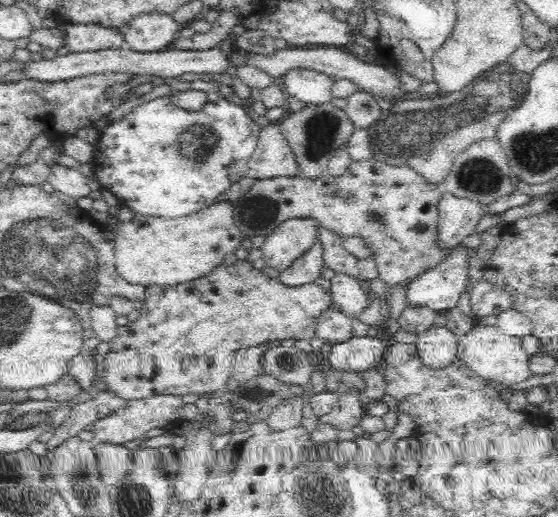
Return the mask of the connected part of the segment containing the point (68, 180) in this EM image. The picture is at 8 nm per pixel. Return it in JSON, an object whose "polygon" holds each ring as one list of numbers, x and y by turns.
{"polygon":[[54,164,51,169,52,172,50,172,47,181,52,184,55,190,76,199,88,196,90,192,88,183,91,179,84,177,76,167,69,168]]}

